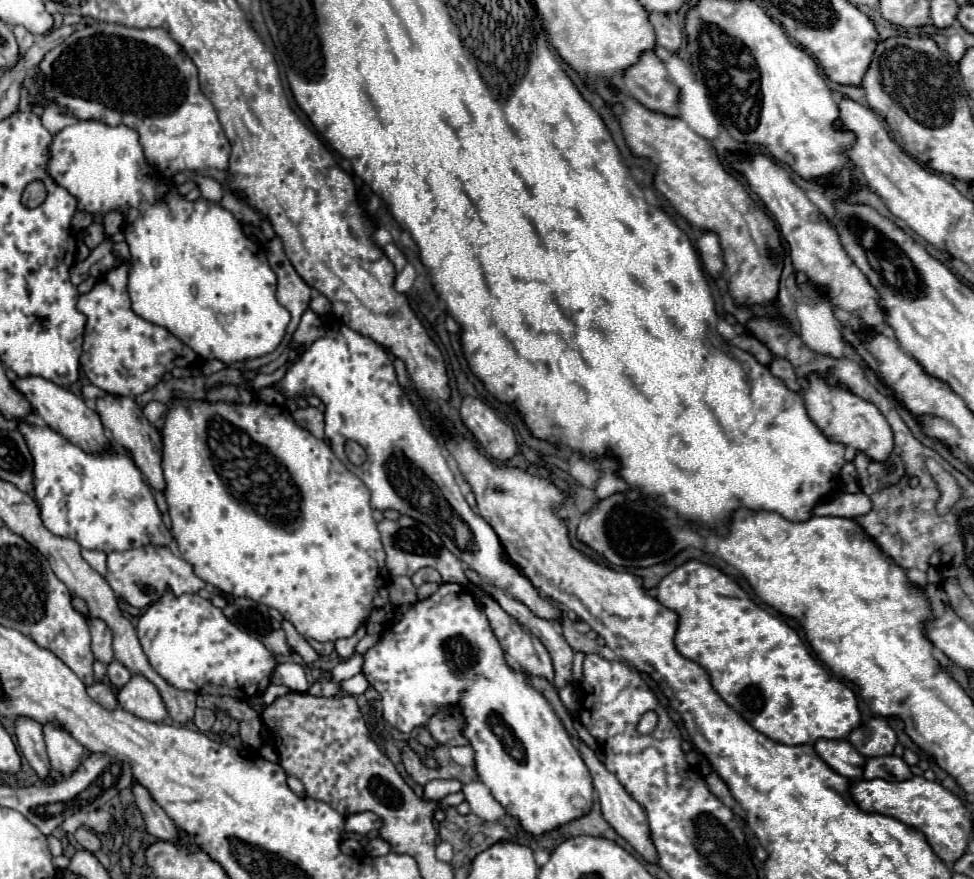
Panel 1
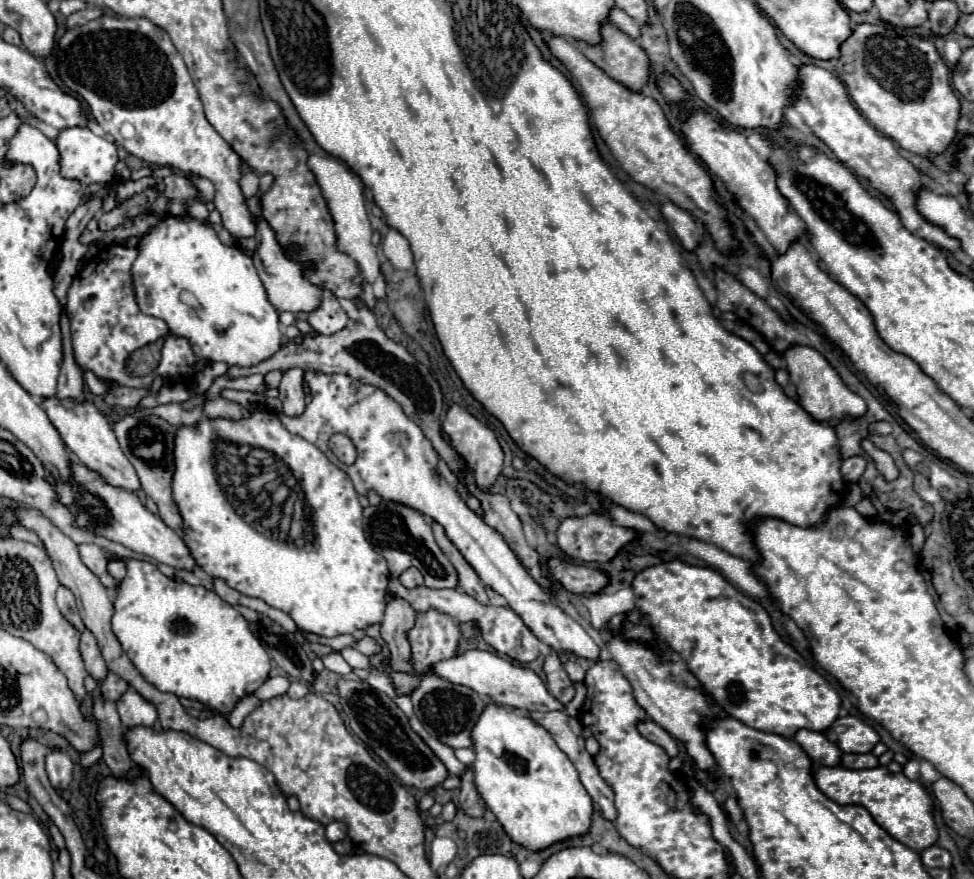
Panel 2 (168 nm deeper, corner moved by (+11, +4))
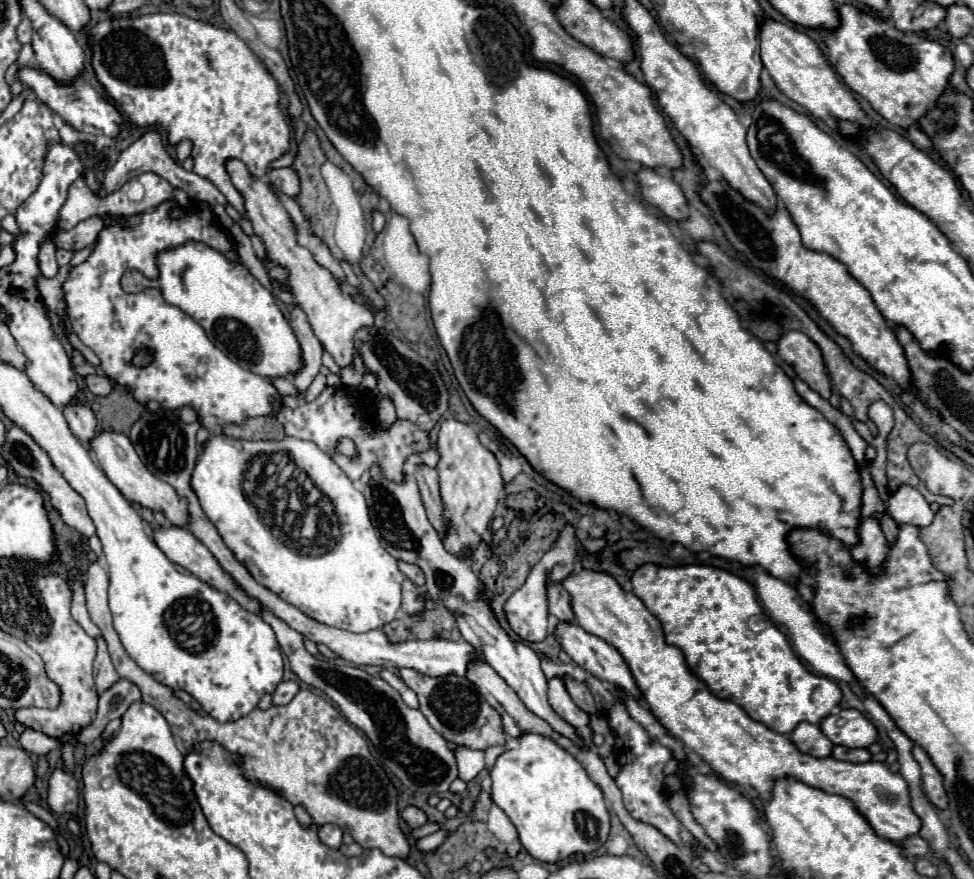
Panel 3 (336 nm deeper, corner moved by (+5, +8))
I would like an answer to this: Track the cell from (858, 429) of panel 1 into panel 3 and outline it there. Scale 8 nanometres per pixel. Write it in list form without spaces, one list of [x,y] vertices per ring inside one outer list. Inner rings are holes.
[[[796,330],[784,332],[778,340],[778,356],[794,368],[800,380],[804,380],[822,398],[830,400],[832,386],[830,386],[830,378],[826,376],[822,350],[816,346],[812,338]]]

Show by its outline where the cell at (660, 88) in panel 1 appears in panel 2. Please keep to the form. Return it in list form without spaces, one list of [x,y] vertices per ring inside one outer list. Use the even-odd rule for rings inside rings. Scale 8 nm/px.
[[[604,22],[600,28],[600,42],[598,44],[586,44],[586,42],[576,42],[578,50],[590,60],[594,62],[598,68],[602,68],[610,78],[614,78],[616,82],[628,86],[630,90],[640,90],[646,82],[648,82],[648,56],[646,52],[634,42],[630,40],[628,34],[624,34],[622,30],[618,30],[616,26]]]

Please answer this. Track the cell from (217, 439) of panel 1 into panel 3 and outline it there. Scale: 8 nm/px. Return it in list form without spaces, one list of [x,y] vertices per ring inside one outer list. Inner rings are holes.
[[[212,434],[198,452],[190,484],[204,514],[216,526],[236,560],[248,568],[258,584],[266,586],[288,604],[294,604],[306,616],[348,632],[368,632],[382,628],[398,612],[400,586],[404,582],[404,574],[398,570],[398,560],[382,548],[372,528],[364,496],[354,488],[352,480],[342,472],[332,456],[322,452],[314,442],[292,436],[254,442],[238,440],[226,434]],[[254,456],[270,456],[270,460],[274,460],[274,456],[282,456],[282,464],[278,464],[278,472],[274,472],[274,484],[278,484],[278,488],[286,488],[286,508],[278,506],[278,500],[266,508],[248,502],[250,496],[246,496],[246,488],[242,488],[242,480],[246,480],[250,460],[254,460]],[[308,506],[314,506],[314,524],[304,522]]]

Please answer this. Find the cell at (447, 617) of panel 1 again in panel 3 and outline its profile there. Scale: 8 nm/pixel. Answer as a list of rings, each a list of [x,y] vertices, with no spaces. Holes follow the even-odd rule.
[[[536,732],[518,736],[518,748],[500,754],[490,770],[492,800],[518,830],[522,846],[542,862],[558,862],[572,854],[600,848],[610,830],[610,816],[602,790],[590,780],[582,764],[552,738]]]

